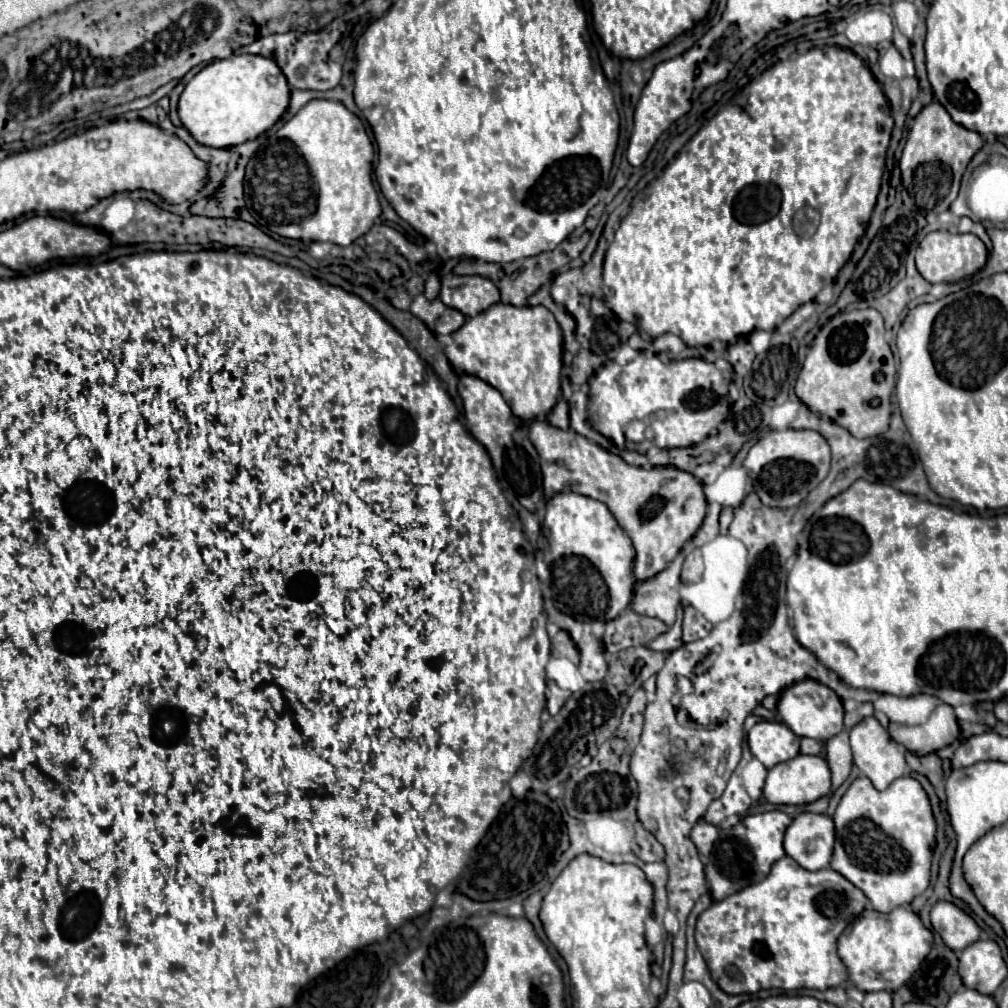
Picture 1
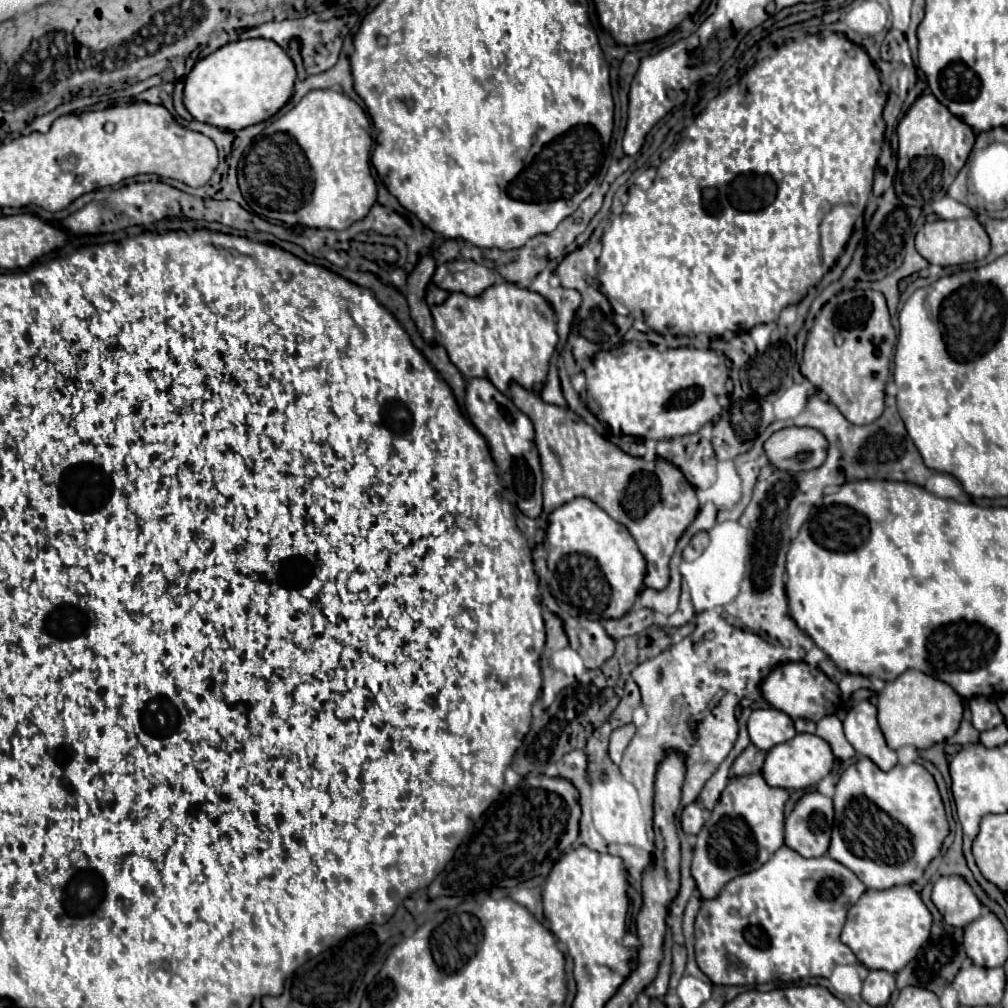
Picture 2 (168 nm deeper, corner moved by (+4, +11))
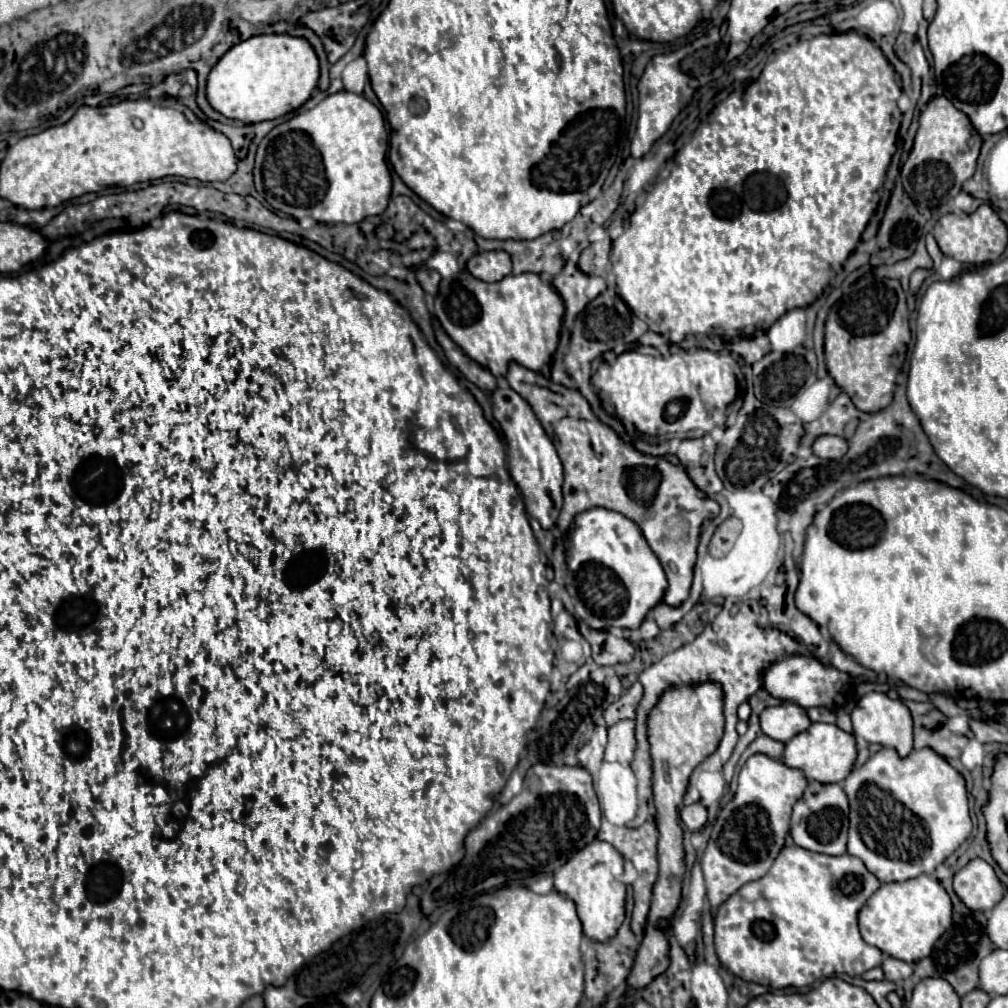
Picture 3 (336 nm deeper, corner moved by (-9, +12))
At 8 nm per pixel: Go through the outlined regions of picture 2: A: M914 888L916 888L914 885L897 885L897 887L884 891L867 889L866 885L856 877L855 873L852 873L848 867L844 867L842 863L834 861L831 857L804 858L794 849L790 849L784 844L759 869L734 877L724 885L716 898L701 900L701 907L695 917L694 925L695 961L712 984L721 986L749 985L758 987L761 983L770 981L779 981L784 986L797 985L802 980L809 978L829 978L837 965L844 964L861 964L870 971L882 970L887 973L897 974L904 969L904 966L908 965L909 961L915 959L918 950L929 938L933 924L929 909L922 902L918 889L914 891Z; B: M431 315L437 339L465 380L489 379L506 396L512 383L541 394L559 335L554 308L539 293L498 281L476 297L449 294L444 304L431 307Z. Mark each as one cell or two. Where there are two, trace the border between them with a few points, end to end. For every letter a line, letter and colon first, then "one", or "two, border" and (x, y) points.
A: two, border (867, 890), (847, 910), (847, 915), (840, 932), (841, 941), (855, 956), (857, 963)
B: one

